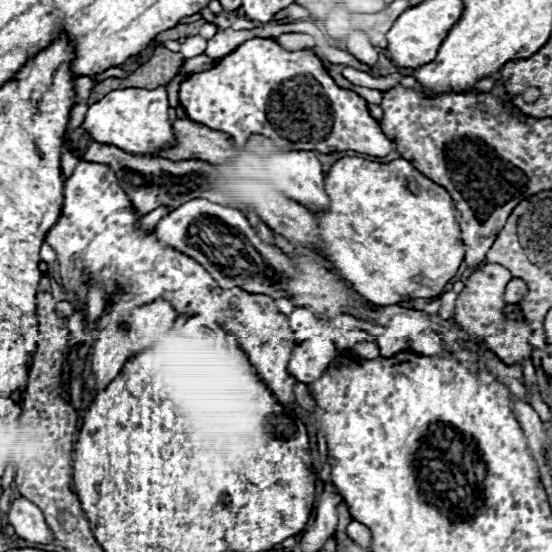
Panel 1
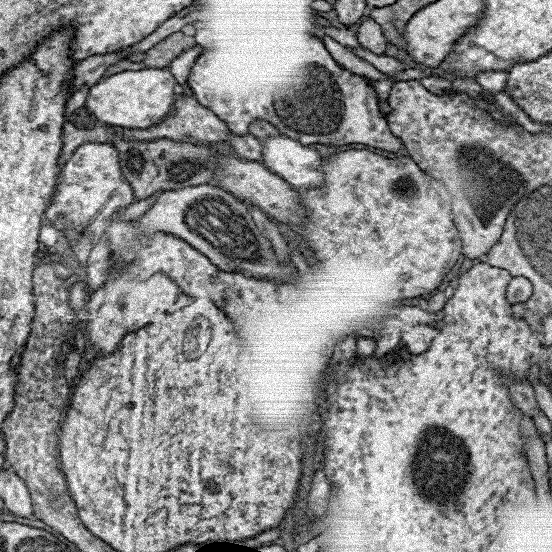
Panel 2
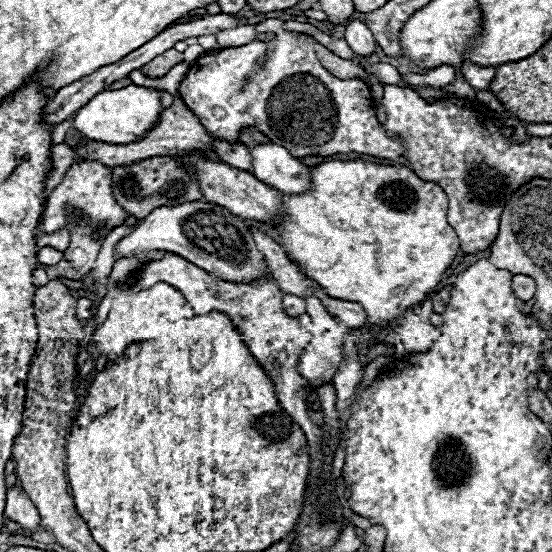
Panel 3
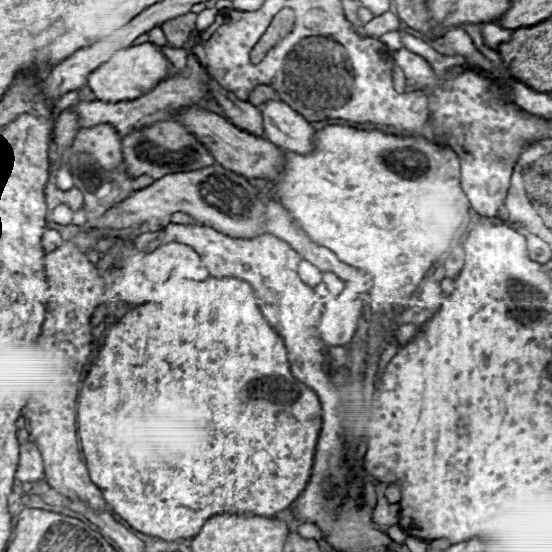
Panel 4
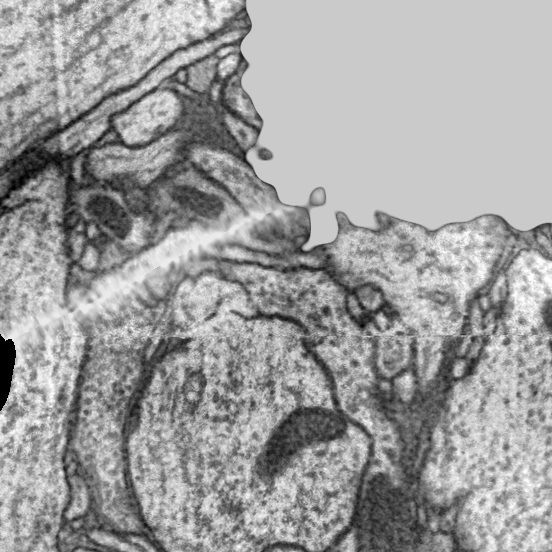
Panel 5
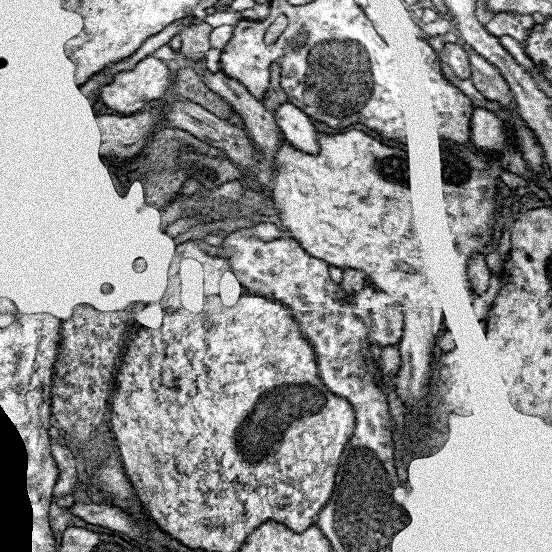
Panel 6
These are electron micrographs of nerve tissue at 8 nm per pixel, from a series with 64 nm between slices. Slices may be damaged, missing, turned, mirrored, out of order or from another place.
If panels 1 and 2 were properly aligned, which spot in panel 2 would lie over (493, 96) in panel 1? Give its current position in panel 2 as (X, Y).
(501, 96)

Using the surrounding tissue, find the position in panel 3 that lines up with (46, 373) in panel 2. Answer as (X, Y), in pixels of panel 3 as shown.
(52, 395)

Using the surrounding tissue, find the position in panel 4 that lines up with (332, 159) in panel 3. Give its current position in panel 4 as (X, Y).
(347, 123)

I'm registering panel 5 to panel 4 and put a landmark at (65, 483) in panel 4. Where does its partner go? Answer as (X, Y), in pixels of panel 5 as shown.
(115, 522)

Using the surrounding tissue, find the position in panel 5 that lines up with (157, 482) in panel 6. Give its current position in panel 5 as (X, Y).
(166, 505)

